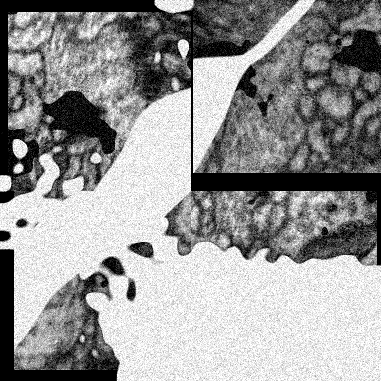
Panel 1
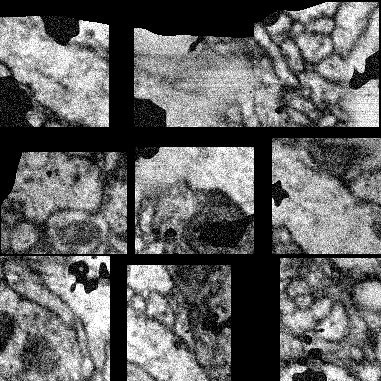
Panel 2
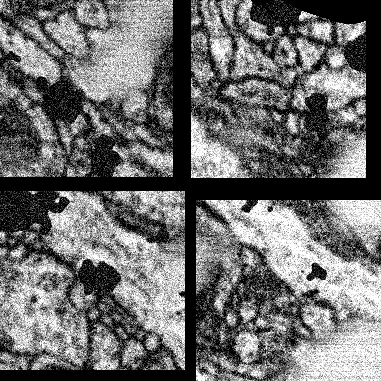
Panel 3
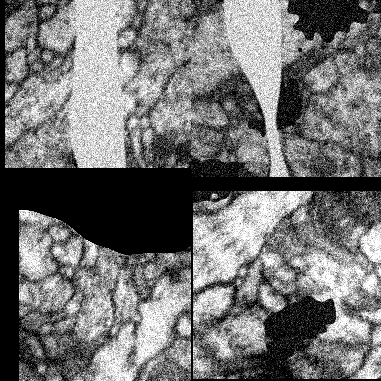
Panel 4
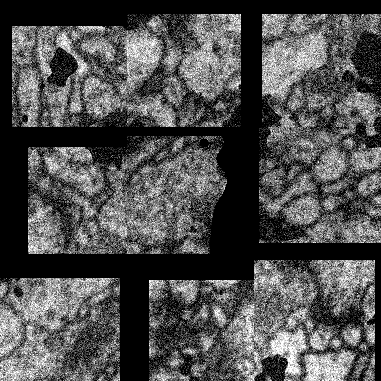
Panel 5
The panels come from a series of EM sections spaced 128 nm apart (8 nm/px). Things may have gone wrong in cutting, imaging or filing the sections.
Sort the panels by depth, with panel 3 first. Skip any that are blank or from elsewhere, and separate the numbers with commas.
3, 2, 4, 5, 1

